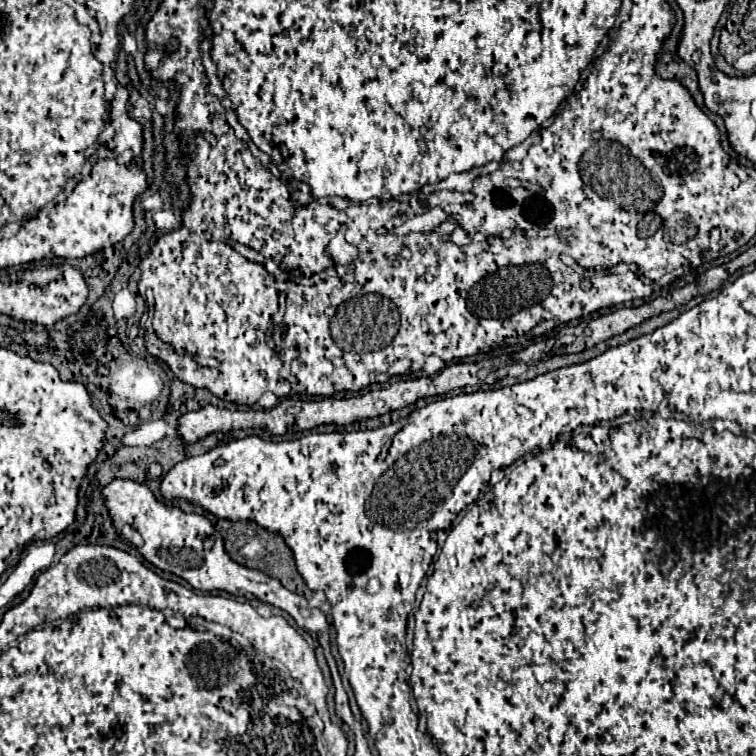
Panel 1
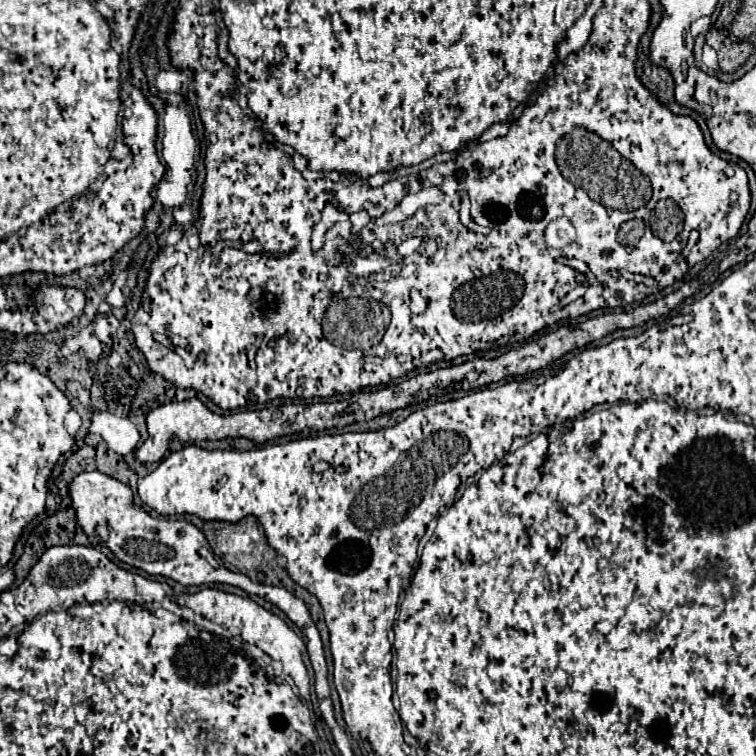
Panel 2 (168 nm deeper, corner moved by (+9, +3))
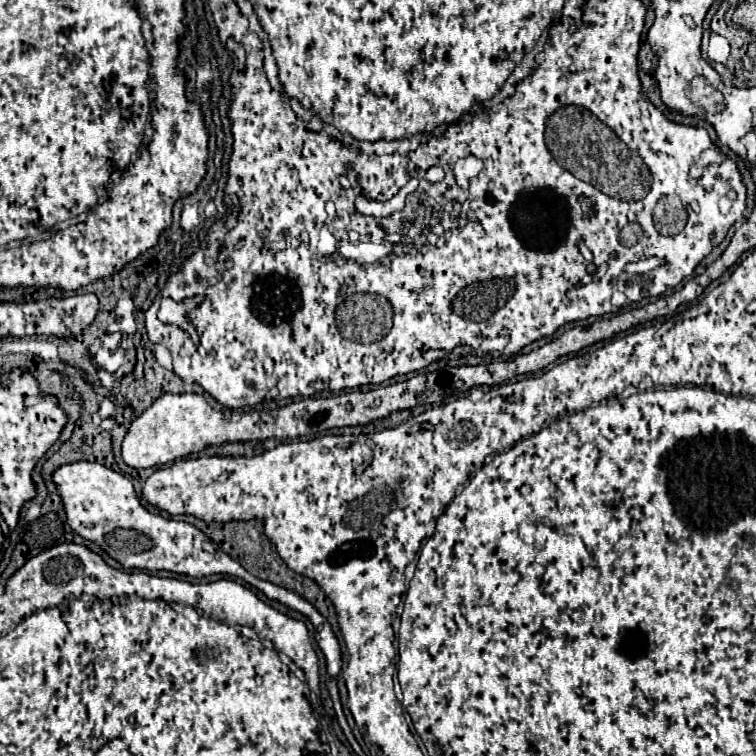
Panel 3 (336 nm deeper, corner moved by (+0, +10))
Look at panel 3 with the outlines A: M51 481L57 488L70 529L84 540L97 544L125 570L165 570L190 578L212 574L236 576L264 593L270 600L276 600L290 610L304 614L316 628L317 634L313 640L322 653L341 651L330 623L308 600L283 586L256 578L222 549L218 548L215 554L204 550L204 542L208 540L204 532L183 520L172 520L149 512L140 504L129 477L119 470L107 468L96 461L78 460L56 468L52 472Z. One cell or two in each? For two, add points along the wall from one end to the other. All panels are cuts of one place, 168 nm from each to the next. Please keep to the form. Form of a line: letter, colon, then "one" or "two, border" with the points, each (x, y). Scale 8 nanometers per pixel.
A: one

